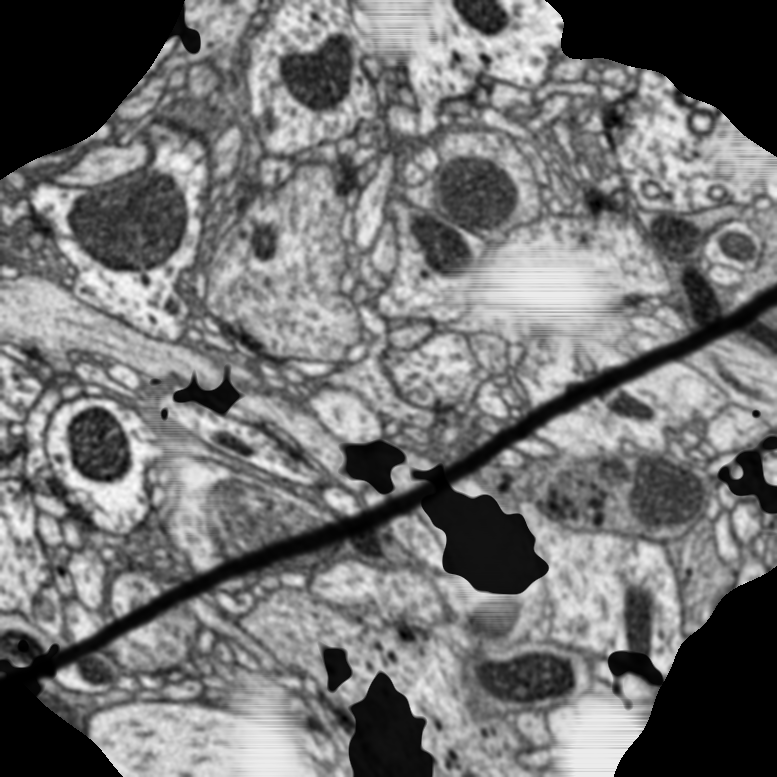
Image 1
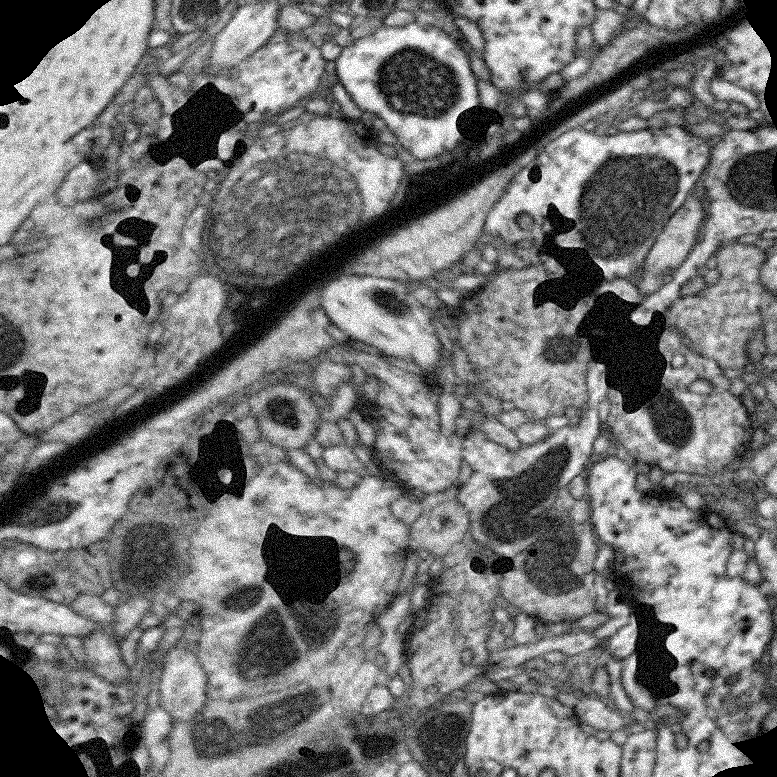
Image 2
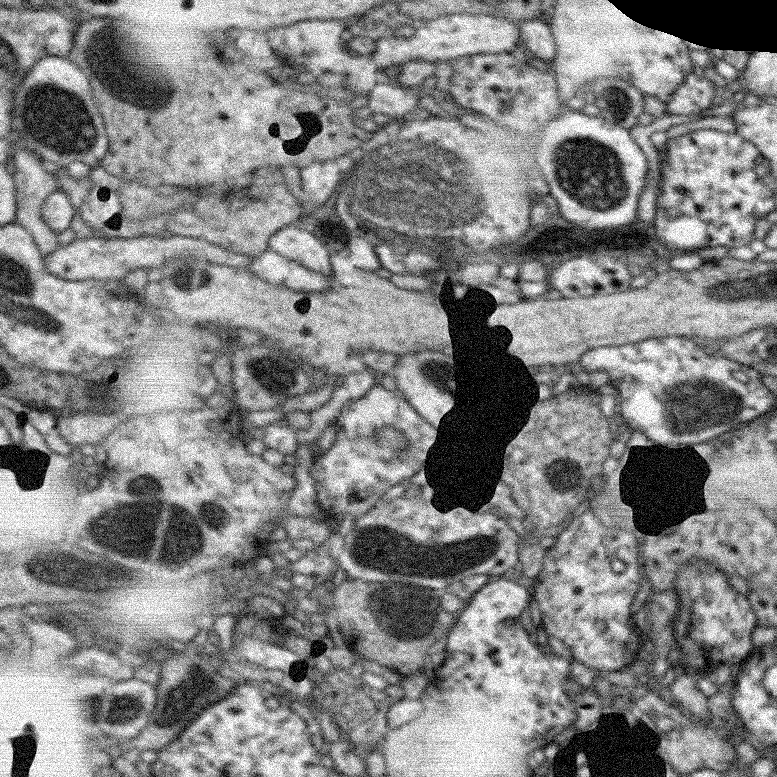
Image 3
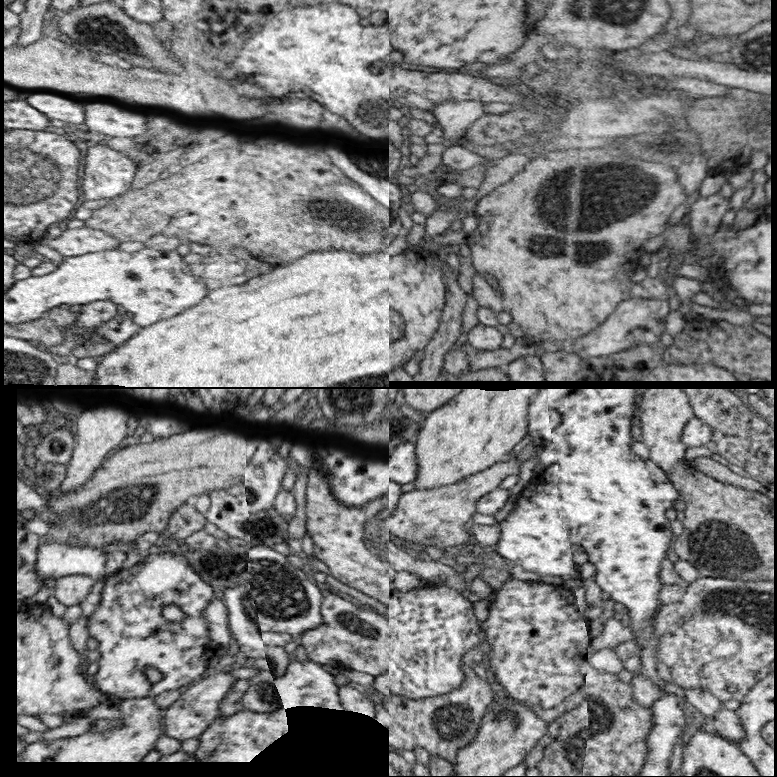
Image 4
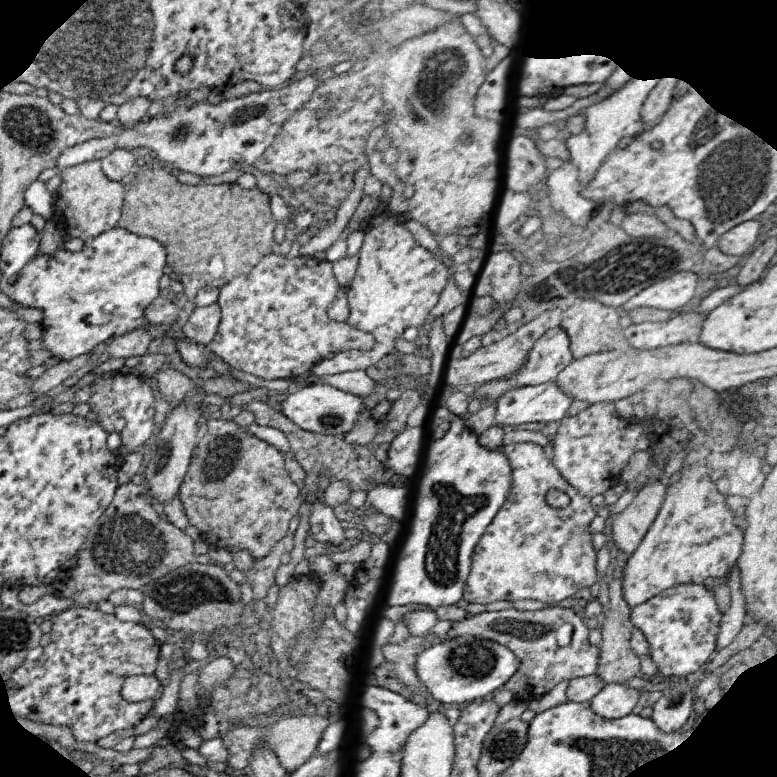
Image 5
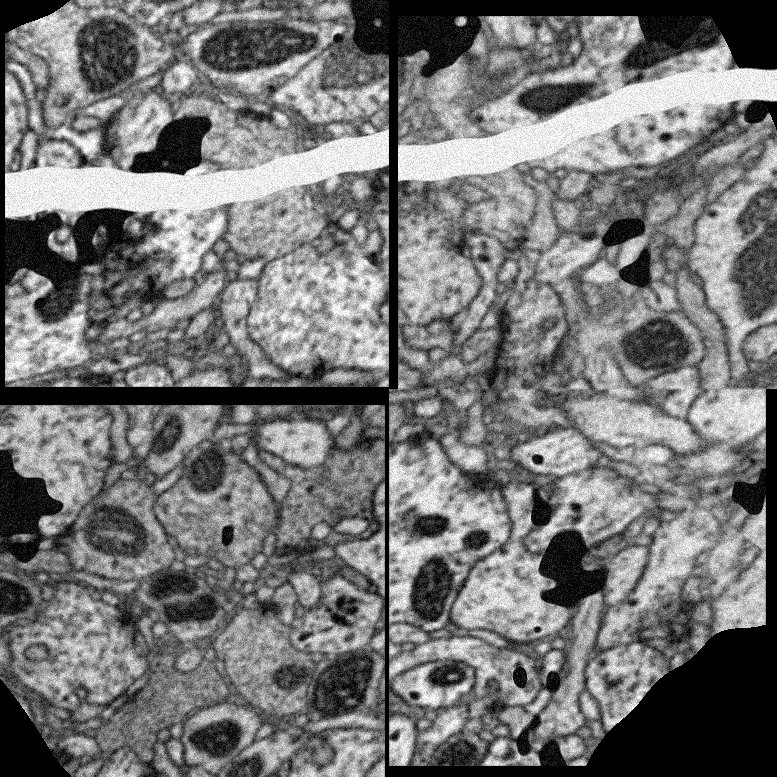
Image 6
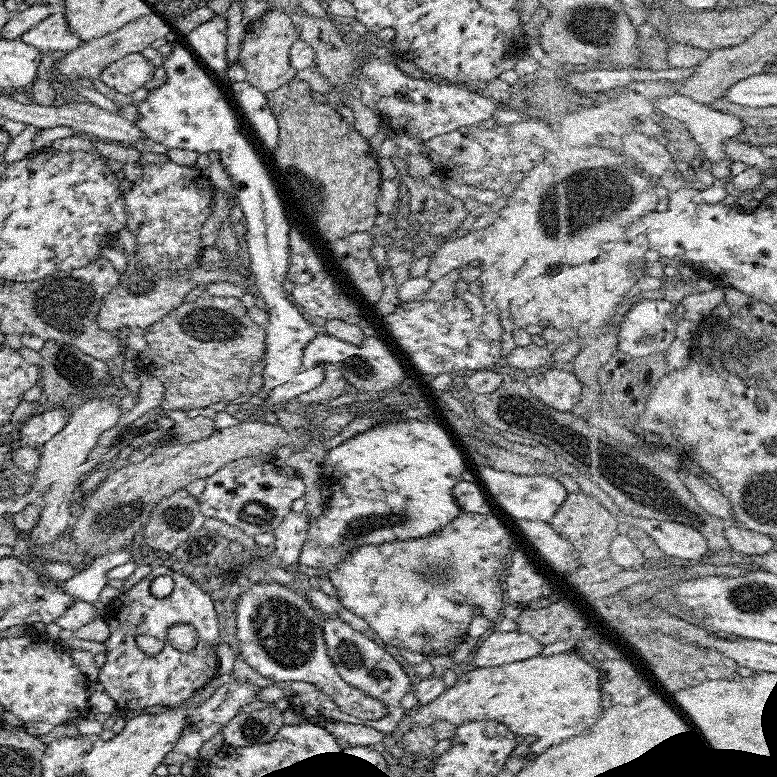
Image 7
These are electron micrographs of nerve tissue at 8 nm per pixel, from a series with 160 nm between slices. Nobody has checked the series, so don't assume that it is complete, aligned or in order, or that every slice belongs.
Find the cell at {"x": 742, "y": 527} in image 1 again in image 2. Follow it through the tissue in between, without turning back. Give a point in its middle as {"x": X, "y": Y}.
{"x": 100, "y": 656}

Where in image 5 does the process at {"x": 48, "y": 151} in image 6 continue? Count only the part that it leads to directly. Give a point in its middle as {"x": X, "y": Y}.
{"x": 103, "y": 290}

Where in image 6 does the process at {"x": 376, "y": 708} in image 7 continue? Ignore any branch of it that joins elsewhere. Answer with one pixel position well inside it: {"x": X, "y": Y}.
{"x": 435, "y": 684}

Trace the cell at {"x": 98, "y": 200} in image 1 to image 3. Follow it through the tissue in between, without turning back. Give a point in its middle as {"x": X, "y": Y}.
{"x": 668, "y": 388}

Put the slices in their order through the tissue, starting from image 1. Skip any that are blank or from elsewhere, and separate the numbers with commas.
1, 2, 3, 4, 7, 5, 6

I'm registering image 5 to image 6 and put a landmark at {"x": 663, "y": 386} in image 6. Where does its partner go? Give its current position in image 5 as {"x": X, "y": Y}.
{"x": 643, "y": 303}

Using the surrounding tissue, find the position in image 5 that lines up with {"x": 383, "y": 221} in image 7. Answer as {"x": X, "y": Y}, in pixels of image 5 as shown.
{"x": 284, "y": 226}

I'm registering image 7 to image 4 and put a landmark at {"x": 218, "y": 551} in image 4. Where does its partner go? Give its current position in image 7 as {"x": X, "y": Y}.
{"x": 210, "y": 550}

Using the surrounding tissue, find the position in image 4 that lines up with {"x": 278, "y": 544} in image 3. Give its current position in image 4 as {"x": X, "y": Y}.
{"x": 457, "y": 223}

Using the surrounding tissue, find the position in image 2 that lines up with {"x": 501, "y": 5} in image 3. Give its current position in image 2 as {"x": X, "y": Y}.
{"x": 228, "y": 17}

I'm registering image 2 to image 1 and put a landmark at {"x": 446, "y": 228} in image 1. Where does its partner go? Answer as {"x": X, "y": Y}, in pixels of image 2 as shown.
{"x": 531, "y": 502}

